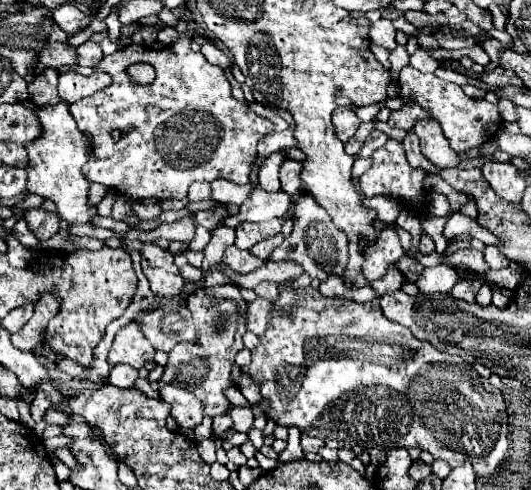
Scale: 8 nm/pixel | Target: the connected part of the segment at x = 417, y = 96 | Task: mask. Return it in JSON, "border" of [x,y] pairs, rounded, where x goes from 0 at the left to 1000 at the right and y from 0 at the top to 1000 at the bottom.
{"border":[[[763,135],[751,151],[751,171],[755,171],[751,200],[763,212],[782,208],[797,224],[804,224],[831,253],[834,273],[846,282],[849,302],[863,314],[917,290],[921,278],[932,278],[932,269],[944,257],[936,212],[925,212],[917,204],[891,204],[868,184],[868,176],[838,167],[819,151],[797,151],[778,135]]]}

